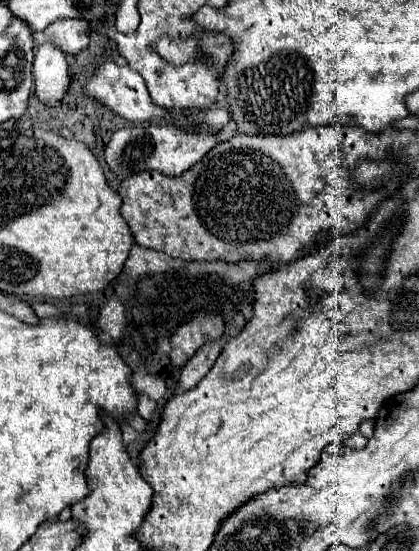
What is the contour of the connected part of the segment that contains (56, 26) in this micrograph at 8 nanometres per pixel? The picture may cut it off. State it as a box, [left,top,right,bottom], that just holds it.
[34,19,92,55]

